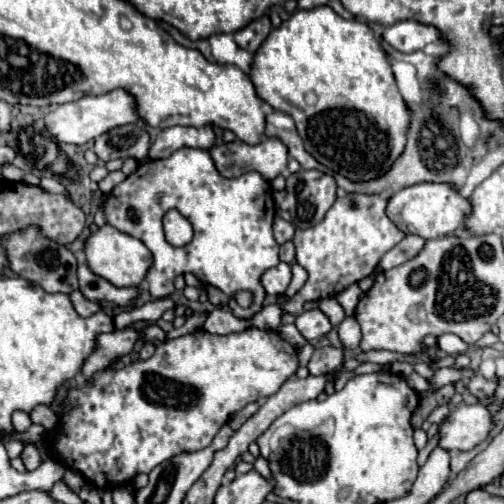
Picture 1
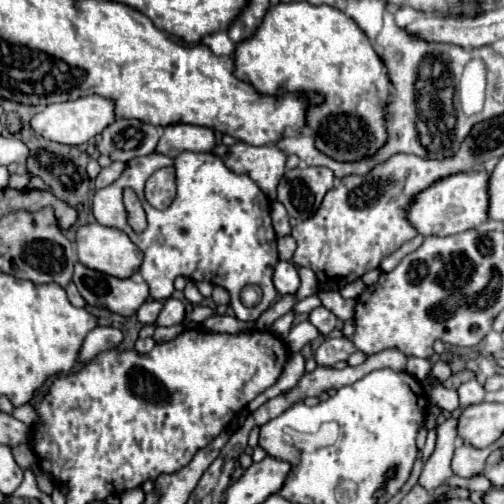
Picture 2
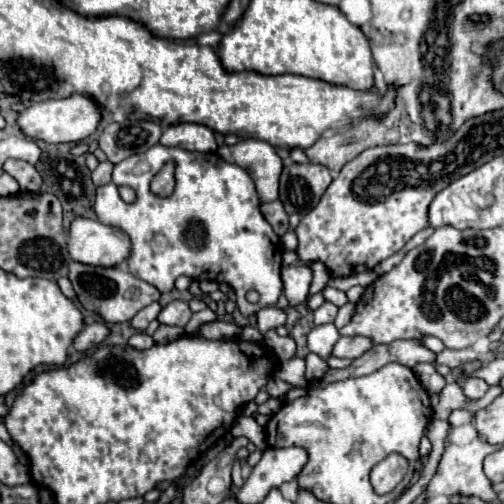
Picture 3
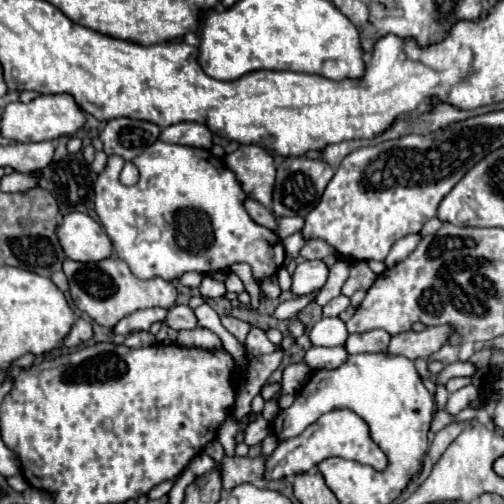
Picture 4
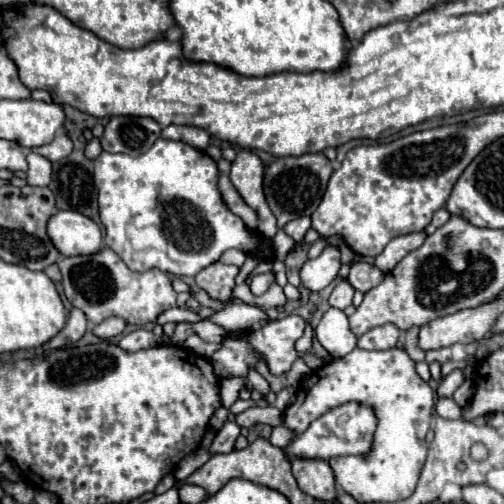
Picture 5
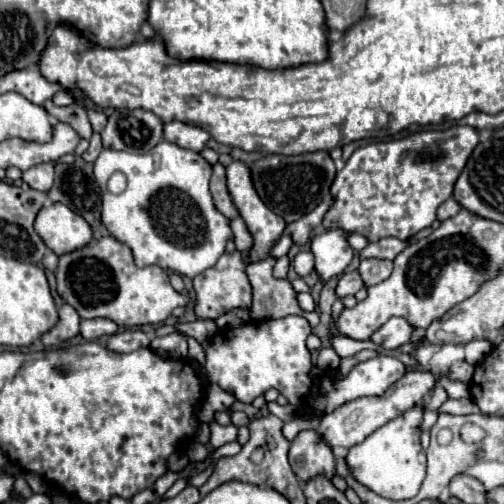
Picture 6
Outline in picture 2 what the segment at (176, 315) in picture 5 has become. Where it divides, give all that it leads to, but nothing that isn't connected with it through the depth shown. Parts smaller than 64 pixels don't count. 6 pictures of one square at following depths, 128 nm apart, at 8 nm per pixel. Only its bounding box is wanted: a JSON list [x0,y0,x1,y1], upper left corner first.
[136,300,162,324]

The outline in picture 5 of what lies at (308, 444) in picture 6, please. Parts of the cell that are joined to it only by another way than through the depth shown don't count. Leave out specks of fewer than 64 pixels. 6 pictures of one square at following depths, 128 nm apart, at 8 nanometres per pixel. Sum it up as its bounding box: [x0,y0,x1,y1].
[292,460,336,502]

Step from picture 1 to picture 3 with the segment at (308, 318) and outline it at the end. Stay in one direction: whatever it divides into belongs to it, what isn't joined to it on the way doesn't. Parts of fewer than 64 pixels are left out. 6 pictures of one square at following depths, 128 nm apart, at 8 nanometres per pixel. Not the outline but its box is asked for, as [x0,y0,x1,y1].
[314,302,338,326]

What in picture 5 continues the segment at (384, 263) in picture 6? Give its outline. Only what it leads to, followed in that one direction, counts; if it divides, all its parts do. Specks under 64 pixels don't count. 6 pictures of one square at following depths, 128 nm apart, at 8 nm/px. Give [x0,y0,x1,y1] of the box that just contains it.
[348,262,384,292]

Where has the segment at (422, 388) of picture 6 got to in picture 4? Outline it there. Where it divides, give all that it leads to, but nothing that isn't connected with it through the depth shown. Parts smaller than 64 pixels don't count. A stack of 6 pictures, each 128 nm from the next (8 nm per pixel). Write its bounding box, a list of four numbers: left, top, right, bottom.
[264,410,388,482]

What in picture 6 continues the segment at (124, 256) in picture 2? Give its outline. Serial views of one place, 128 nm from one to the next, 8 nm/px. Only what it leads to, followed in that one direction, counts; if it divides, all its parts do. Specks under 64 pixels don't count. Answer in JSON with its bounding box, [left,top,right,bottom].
[34,204,94,256]

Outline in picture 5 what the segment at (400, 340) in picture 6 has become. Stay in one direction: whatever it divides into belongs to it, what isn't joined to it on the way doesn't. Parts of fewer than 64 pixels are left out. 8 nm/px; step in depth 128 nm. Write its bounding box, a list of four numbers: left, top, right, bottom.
[356,324,400,350]

